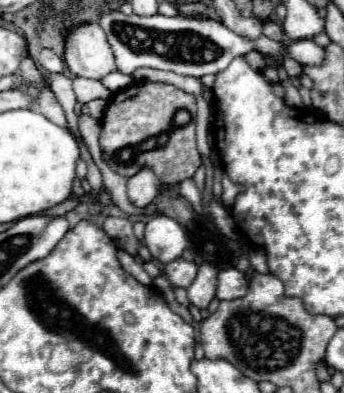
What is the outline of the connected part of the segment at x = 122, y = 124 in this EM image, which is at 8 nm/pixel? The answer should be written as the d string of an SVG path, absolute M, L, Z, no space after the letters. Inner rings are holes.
M161 82L131 84L129 88L119 90L115 96L125 96L125 98L113 98L101 120L99 146L105 164L125 178L133 176L139 168L145 166L149 166L161 178L163 184L179 184L187 178L193 178L195 170L201 164L197 142L195 142L195 112L197 112L195 96L171 84L161 84ZM181 108L189 110L193 116L193 120L183 128L173 124L173 116ZM123 148L133 150L133 156L127 162L121 162L117 158L117 152Z

